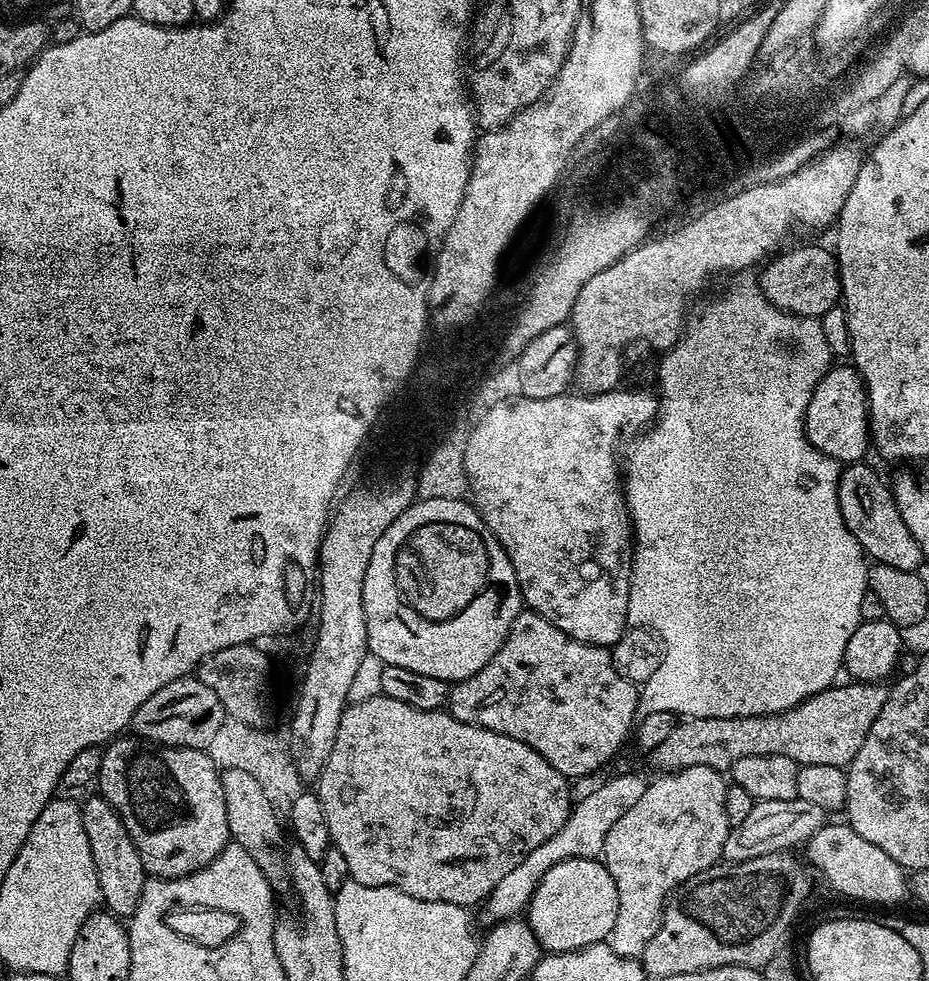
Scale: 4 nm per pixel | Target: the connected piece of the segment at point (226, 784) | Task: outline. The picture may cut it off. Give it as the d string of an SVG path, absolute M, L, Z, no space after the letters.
M226 769L220 772L220 781L222 782L222 798L226 798L226 822L228 823L228 835L235 843L242 846L242 850L246 850L246 854L250 854L250 858L254 858L254 862L262 870L262 874L266 878L266 882L274 890L280 890L280 887L287 885L290 880L288 871L288 854L286 851L286 843L284 844L284 836L286 840L286 832L280 829L281 817L277 810L266 798L265 791L262 790L257 779L245 770Z

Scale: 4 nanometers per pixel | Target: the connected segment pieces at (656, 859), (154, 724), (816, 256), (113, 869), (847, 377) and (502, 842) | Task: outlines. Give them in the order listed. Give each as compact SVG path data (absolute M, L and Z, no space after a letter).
M690 766L689 768L683 768L682 770L678 770L675 774L660 774L657 775L657 780L654 779L649 783L647 790L642 794L642 798L638 798L638 802L634 802L634 806L630 806L630 810L626 810L626 814L622 814L622 818L618 818L618 822L614 822L614 827L610 830L610 834L606 834L606 842L604 843L604 851L602 853L602 862L606 866L606 870L610 870L610 878L614 878L614 886L618 886L618 918L614 921L614 930L612 931L612 935L610 937L610 943L612 945L612 949L616 951L620 956L631 956L633 958L640 958L644 955L644 948L650 942L650 938L654 938L654 934L658 930L658 926L660 925L660 915L664 913L664 906L669 896L672 895L673 892L676 891L677 884L684 884L690 879L694 874L698 874L702 870L706 870L707 868L713 868L718 861L724 855L724 843L726 842L726 838L728 837L729 823L726 818L726 790L728 789L728 784L726 783L725 777L724 780L719 771L717 769L711 768L710 766Z
M186 675L181 680L162 686L158 694L150 694L150 698L146 698L146 702L142 702L142 706L138 706L138 710L132 715L130 728L137 732L135 735L141 741L148 740L144 742L152 746L204 750L225 717L218 694L214 694L214 690L210 690L210 686L206 686L198 678Z
M800 244L789 252L783 252L772 258L777 260L769 259L763 265L764 273L758 279L760 291L774 307L791 312L794 316L819 318L826 314L826 310L841 303L840 268L836 264L835 255L829 249L827 252L816 244Z
M93 794L88 801L83 801L80 804L80 813L86 838L90 838L90 854L94 854L94 870L98 870L103 907L117 918L131 918L138 910L146 879L138 846L134 846L134 838L130 838L126 826L122 826L122 818L118 818L110 802L106 802L103 796Z
M844 362L837 363L816 383L806 406L804 433L815 448L822 450L822 454L839 460L841 465L858 464L867 457L864 455L868 448L870 452L868 389L864 387L864 379L855 367Z
M375 694L369 700L349 703L342 714L342 722L338 724L337 738L333 749L324 763L318 783L318 795L322 802L322 810L326 814L326 826L330 826L332 844L346 858L346 866L351 879L362 886L391 886L426 902L450 902L465 906L479 905L487 900L488 895L530 854L530 850L542 846L546 838L554 838L558 830L566 822L572 812L574 795L568 789L569 777L564 776L538 750L534 750L526 742L518 742L518 738L510 738L506 734L498 734L494 730L480 728L477 724L463 724L447 710L418 710L414 706L406 706L406 702L398 702L383 694Z

